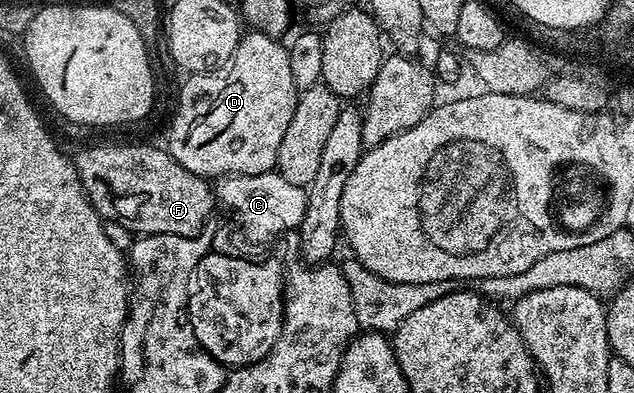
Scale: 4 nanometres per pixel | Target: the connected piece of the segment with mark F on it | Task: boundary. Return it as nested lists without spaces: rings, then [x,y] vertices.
[[[100,144],[97,148],[84,148],[74,156],[76,173],[101,220],[120,222],[133,234],[196,237],[207,227],[206,222],[216,207],[213,187],[203,177],[194,175],[173,160],[171,152],[160,148],[152,144]]]

